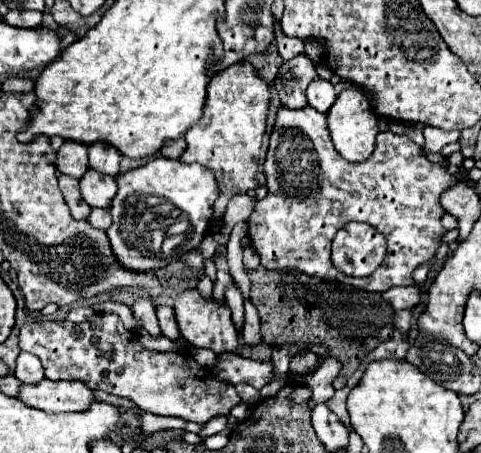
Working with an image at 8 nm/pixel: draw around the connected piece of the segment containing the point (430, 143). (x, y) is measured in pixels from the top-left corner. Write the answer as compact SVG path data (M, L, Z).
M427 126L423 129L425 139L424 148L427 152L431 152L431 154L439 154L443 150L443 146L447 146L451 142L457 142L459 134L461 134L459 130L444 131Z

